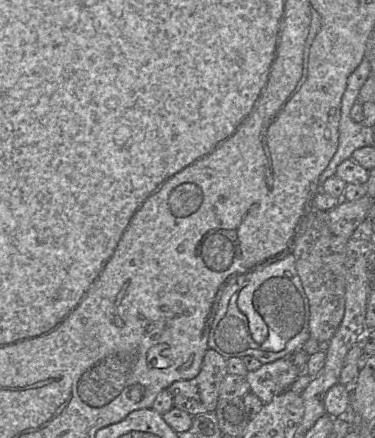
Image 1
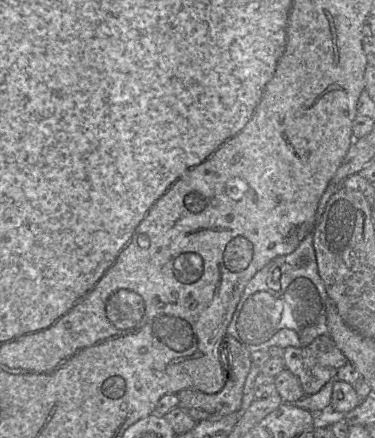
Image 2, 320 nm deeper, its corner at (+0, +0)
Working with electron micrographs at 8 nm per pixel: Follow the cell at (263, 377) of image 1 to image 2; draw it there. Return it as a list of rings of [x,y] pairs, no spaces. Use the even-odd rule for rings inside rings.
[[[328,334],[316,337],[306,347],[285,348],[282,359],[285,369],[298,378],[305,396],[319,392],[348,363]]]

